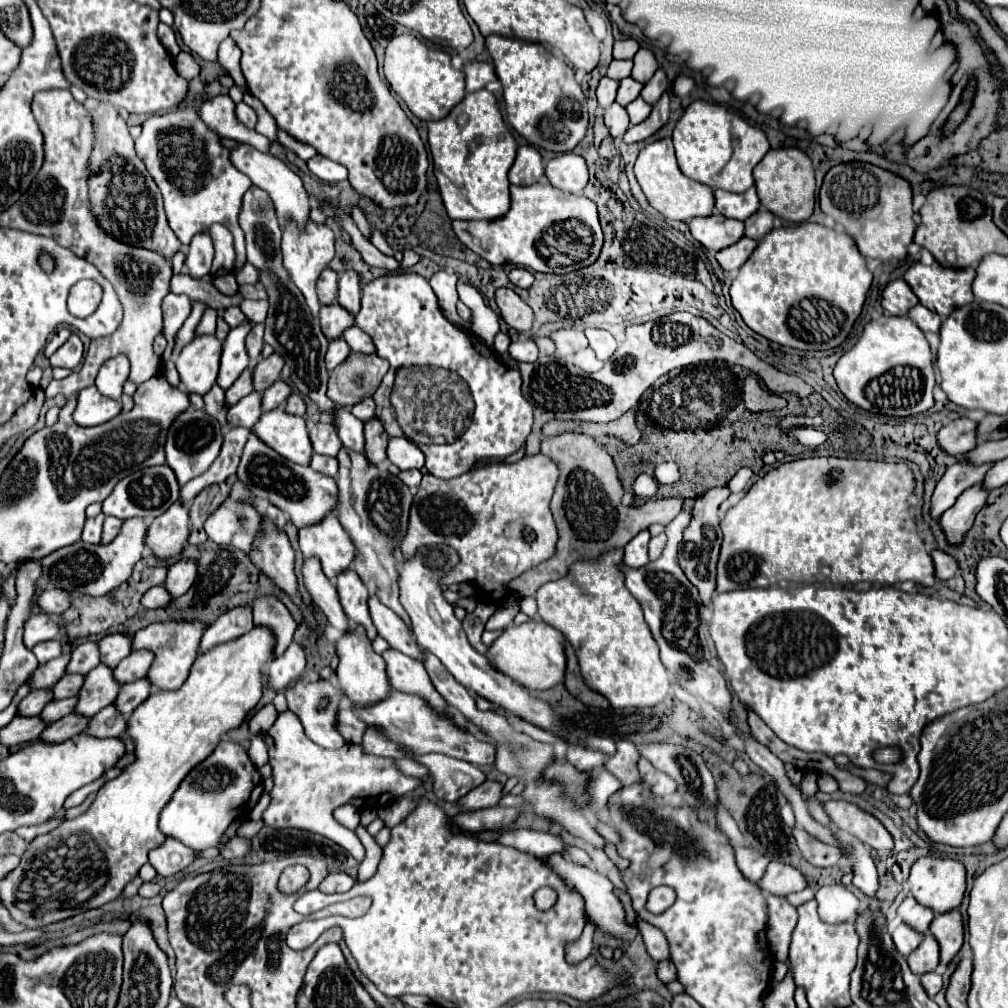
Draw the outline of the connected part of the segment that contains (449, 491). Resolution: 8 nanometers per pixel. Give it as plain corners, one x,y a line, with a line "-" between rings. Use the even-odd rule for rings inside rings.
541,453
523,457
509,465
491,463
449,481
425,473
411,505
409,527
401,543
401,551
405,557
411,557
419,547
447,543
457,549
461,561
441,583
447,587
469,581
493,603
501,601
507,597
505,585
511,579
553,555
557,527
553,525
549,501
555,483
557,465
-
523,529
531,529
537,537
527,541
523,537

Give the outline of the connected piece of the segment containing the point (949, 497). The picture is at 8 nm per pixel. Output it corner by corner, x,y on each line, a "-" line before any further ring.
957,461
955,465
951,465
945,471
945,475
941,477
941,481
937,483
937,487
935,487
933,495
931,495
931,509
929,509
931,517
935,521
939,521
941,515
949,507
955,505
957,497
965,489
969,489
973,485
979,485
983,481
983,477
989,471
989,467
991,467
991,463
975,467
975,465
965,465
963,461

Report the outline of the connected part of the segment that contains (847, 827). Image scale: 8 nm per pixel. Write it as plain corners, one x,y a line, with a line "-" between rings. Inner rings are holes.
825,801
823,809
839,831
853,835
855,839
859,839
861,843
873,849
879,851
893,849
893,837
887,833
887,829
873,815
865,813
857,805
847,801

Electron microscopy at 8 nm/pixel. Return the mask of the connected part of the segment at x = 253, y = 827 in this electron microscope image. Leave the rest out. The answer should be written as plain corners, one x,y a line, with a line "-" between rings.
259,819
259,821
245,821
243,825
241,825
241,829
239,829
239,833
237,835
243,835
243,837
255,837
259,831
261,831
261,827
263,827
265,823

